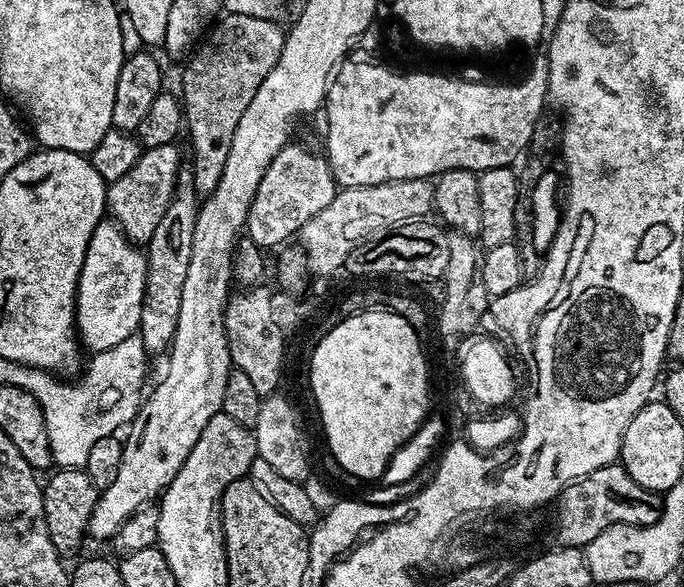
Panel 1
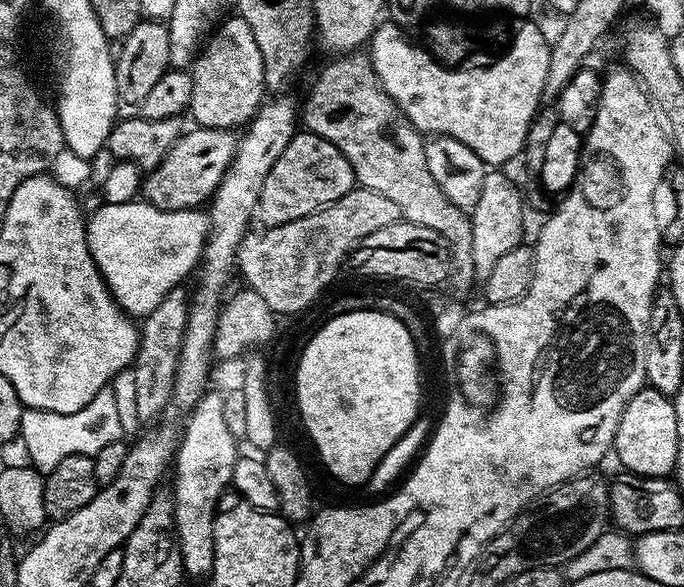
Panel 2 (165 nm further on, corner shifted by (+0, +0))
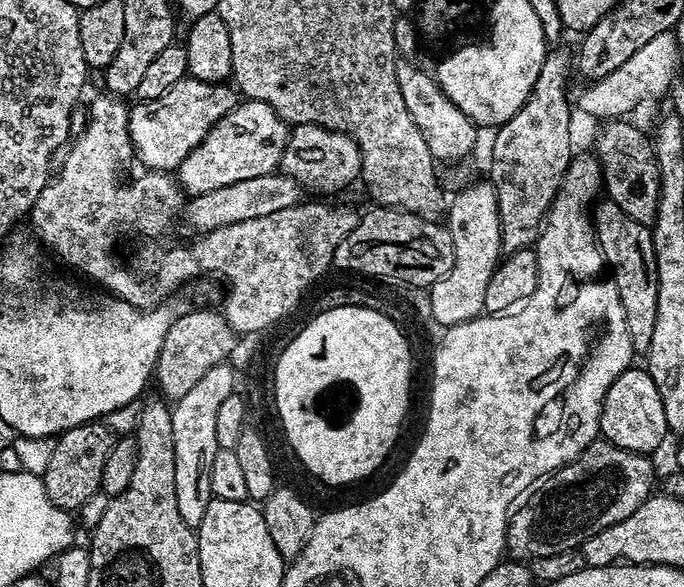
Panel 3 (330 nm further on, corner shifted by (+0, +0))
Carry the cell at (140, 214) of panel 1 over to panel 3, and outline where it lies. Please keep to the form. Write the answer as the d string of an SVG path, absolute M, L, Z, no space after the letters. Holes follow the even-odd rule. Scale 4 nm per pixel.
M247 98L241 99L234 110L226 114L182 158L174 176L189 197L210 194L210 190L222 190L222 186L234 186L246 178L258 178L262 174L277 171L286 150L290 125L276 113L274 106Z

